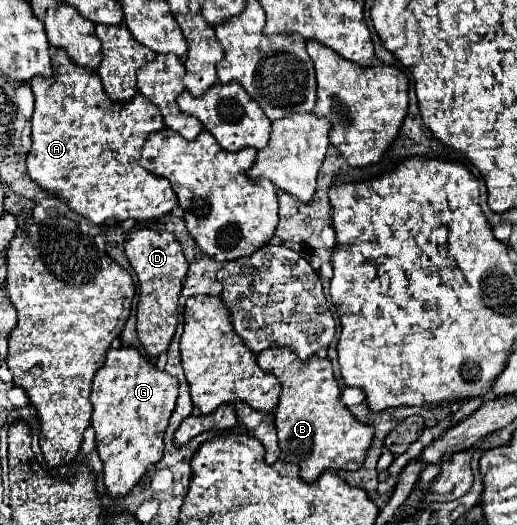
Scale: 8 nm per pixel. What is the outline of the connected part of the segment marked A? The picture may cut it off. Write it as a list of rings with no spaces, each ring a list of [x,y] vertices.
[[[64,49],[54,51],[52,69],[52,77],[30,81],[36,109],[32,115],[32,149],[26,157],[28,175],[96,225],[104,225],[108,219],[142,221],[170,213],[178,203],[170,181],[152,175],[138,161],[148,135],[164,127],[160,109],[142,93],[130,101],[112,101],[106,97],[98,73],[76,67]]]

